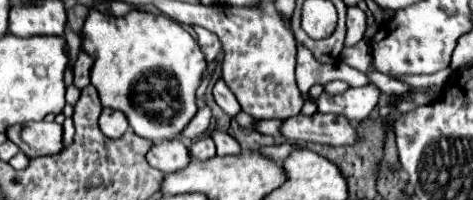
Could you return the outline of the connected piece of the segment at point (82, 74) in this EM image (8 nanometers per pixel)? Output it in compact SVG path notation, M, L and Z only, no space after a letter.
M80 53L74 63L74 85L78 89L84 89L90 83L90 67L92 67L92 59L86 53Z

